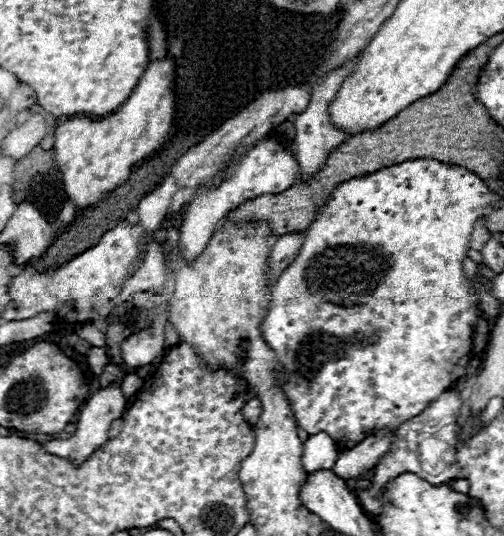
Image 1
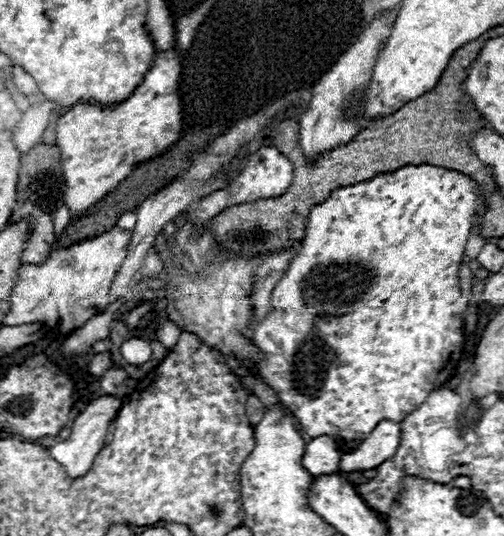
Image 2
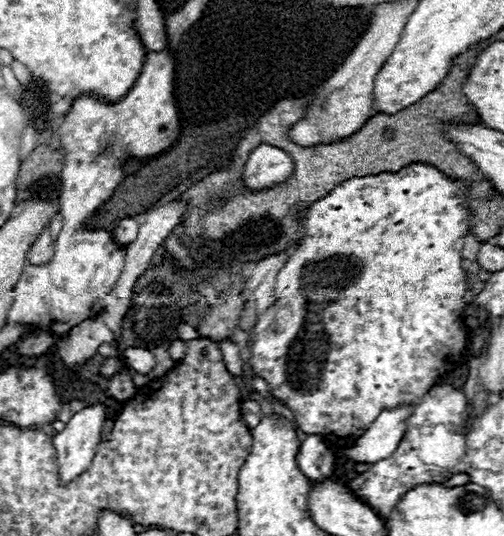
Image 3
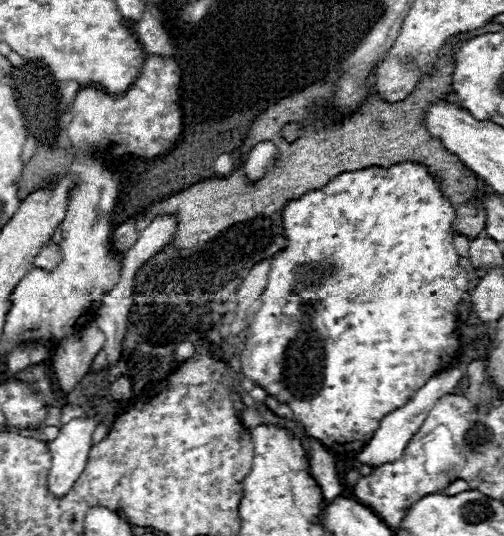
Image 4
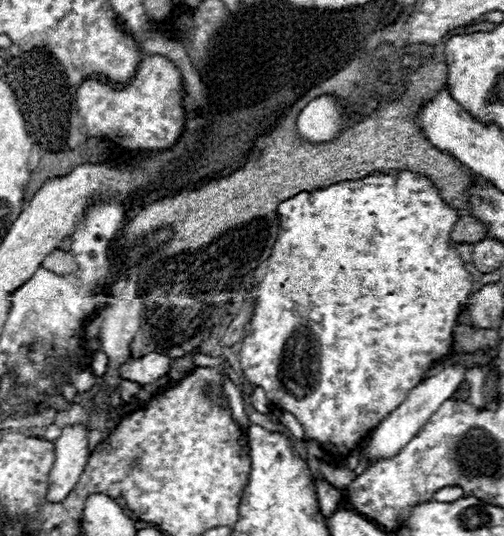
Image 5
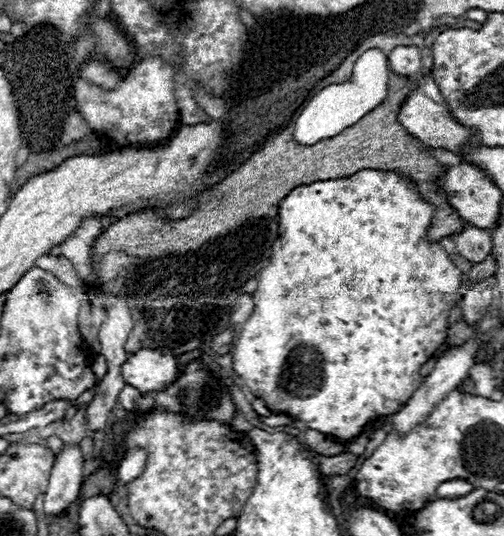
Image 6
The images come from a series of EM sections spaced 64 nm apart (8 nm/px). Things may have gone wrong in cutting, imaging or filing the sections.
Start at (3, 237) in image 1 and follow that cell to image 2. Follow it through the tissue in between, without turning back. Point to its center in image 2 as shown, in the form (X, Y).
(40, 246)

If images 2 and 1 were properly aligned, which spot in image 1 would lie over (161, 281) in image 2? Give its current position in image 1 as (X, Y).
(163, 285)

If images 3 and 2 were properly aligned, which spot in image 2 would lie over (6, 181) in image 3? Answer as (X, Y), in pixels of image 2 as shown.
(8, 178)

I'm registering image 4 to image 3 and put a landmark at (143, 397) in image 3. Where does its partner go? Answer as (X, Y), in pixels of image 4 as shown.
(141, 396)

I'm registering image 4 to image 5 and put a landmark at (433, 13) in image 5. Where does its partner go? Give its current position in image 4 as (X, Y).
(433, 12)

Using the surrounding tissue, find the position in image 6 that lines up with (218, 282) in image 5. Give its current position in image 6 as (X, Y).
(209, 286)

